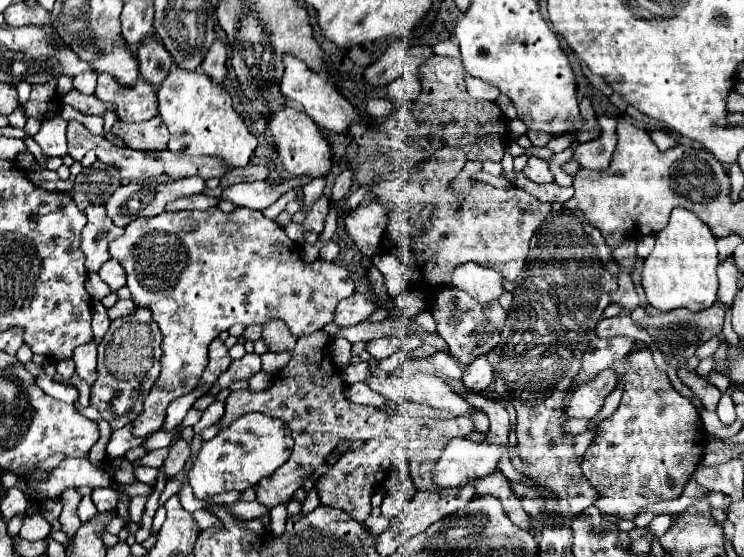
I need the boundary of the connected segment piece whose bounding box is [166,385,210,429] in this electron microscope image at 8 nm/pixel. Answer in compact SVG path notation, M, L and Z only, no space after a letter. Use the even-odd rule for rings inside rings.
M202 385L202 387L194 389L194 393L182 395L182 397L178 397L178 401L172 401L170 403L170 409L168 409L168 417L166 417L166 429L172 429L172 427L180 425L182 419L186 417L186 413L190 411L190 407L196 403L196 399L204 397L208 391L210 389L206 385Z

